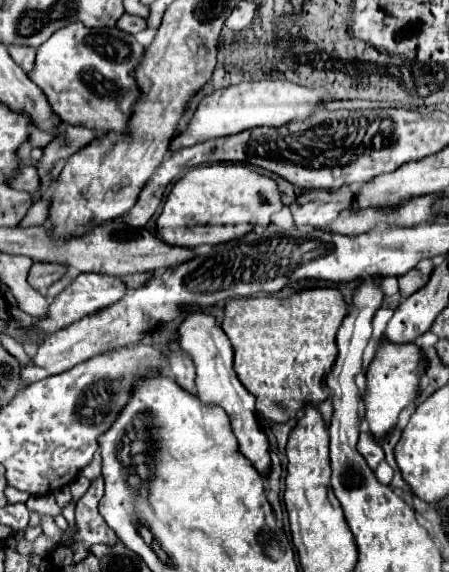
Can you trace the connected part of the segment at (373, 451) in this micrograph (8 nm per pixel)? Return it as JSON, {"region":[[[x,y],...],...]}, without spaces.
{"region":[[[367,424],[361,426],[361,434],[359,434],[357,450],[363,454],[363,458],[367,460],[367,464],[369,464],[371,470],[375,470],[375,468],[379,466],[379,462],[385,458],[383,448],[377,444],[377,440],[375,440],[375,436],[369,432]]]}

